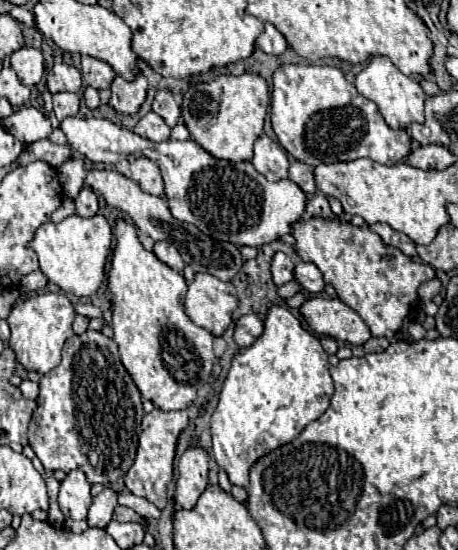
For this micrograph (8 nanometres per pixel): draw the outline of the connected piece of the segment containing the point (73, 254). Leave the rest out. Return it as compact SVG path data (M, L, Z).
M71 215L61 223L45 221L27 247L37 253L39 269L51 283L77 297L93 295L103 283L103 267L111 249L111 227L101 215L89 219Z

